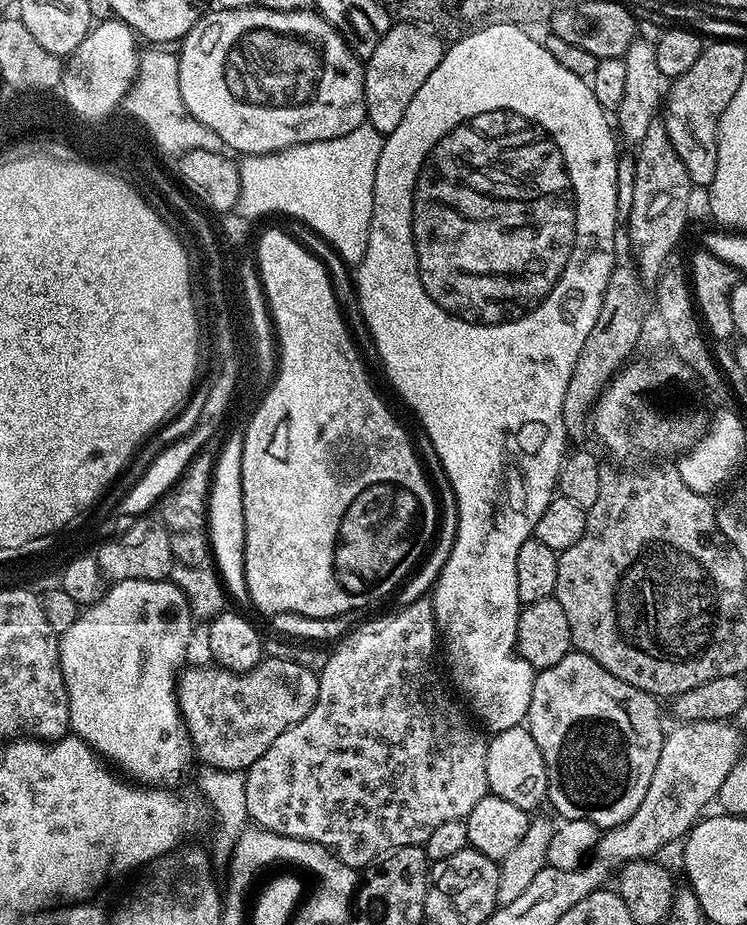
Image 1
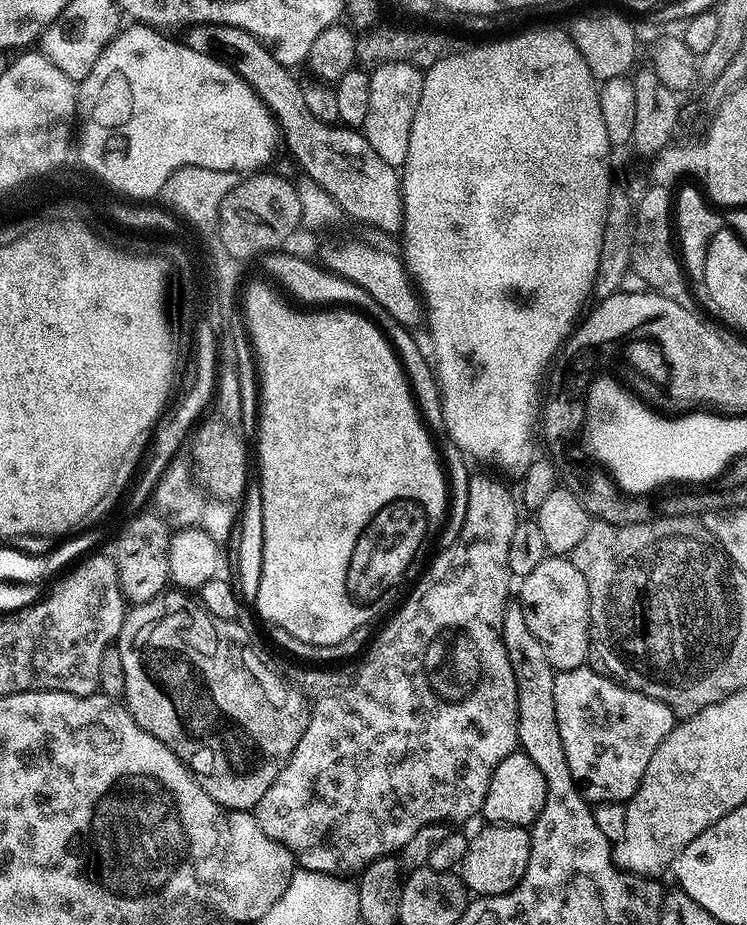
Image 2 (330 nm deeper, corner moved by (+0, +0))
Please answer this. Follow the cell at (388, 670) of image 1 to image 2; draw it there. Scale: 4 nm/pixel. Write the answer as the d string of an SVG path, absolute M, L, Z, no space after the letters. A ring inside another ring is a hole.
M469 475L466 518L458 538L451 546L440 548L437 556L435 553L431 557L430 563L415 581L416 589L409 594L408 601L389 618L388 625L377 636L375 633L371 637L362 656L364 665L357 670L356 677L353 680L351 677L343 688L319 697L311 705L306 734L302 734L298 746L294 746L294 754L290 754L286 766L278 774L278 778L274 778L270 790L262 794L254 809L258 826L262 826L262 834L266 834L266 838L274 838L274 842L291 850L293 861L303 871L328 872L332 876L348 878L363 872L367 864L399 853L400 848L406 846L406 842L410 842L410 838L414 838L414 834L418 834L418 830L426 826L453 822L452 820L468 820L471 816L481 815L486 790L490 790L490 778L498 762L517 751L520 742L516 679L510 658L506 654L506 646L502 642L502 618L510 603L508 595L511 592L513 595L514 592L514 577L510 570L510 541L518 522L516 508L518 509L518 500L513 489L511 492L502 481L495 480L492 476Z

